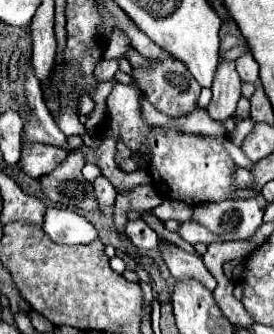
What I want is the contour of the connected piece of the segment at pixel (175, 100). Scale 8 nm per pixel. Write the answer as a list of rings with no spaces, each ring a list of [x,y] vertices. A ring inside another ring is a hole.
[[[163,57],[163,59],[149,59],[147,67],[135,67],[131,73],[133,81],[139,85],[139,89],[145,93],[145,97],[149,99],[149,103],[153,103],[153,107],[169,117],[181,117],[181,115],[189,115],[195,109],[199,109],[199,93],[201,87],[197,87],[193,75],[187,71],[185,63],[173,59],[173,57]]]

